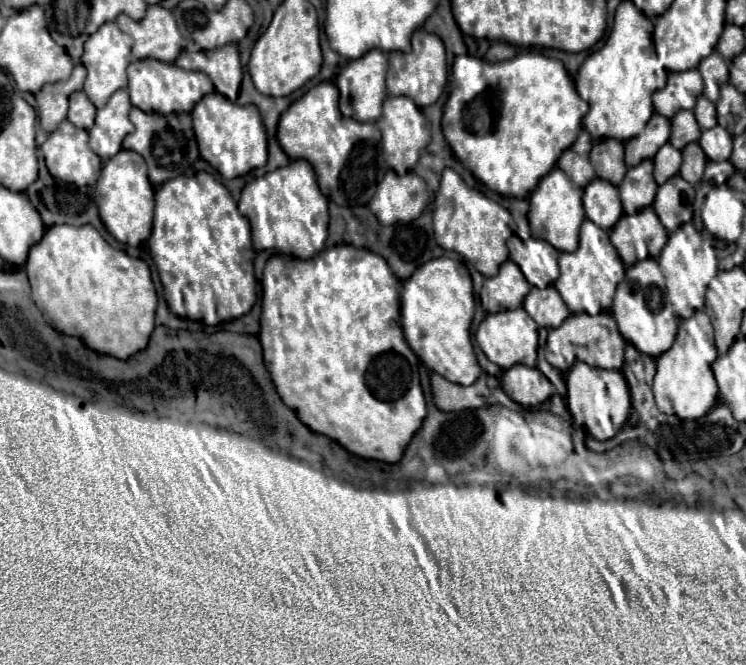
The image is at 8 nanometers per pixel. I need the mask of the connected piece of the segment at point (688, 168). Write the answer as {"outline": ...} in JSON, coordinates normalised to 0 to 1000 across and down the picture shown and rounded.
{"outline":[[[924,215],[916,224],[916,248],[910,263],[921,272],[921,275],[937,275],[942,269],[942,254],[948,248],[948,236],[942,233],[942,224],[937,221],[937,215]]]}

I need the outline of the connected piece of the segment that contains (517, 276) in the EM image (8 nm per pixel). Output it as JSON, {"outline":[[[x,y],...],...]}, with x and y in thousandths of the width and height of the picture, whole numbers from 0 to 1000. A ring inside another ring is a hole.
{"outline":[[[677,392],[669,402],[669,411],[650,423],[642,448],[654,471],[665,471],[698,462],[709,435],[712,429],[701,420],[696,402],[685,392]]]}

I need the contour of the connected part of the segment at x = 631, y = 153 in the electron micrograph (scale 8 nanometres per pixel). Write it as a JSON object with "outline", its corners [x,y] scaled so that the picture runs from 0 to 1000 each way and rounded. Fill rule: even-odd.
{"outline":[[[875,170],[867,191],[849,209],[838,215],[838,245],[840,251],[857,248],[862,239],[875,239],[878,227],[897,212],[899,182],[883,170]]]}

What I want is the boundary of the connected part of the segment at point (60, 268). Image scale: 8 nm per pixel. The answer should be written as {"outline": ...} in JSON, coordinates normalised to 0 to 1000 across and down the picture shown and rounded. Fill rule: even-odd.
{"outline":[[[66,341],[58,353],[58,362],[42,371],[34,408],[39,414],[47,459],[55,459],[58,474],[76,498],[87,504],[101,504],[119,525],[151,534],[157,540],[173,540],[178,531],[197,522],[197,513],[205,501],[205,480],[210,465],[210,444],[205,435],[200,402],[194,392],[173,386],[168,377],[149,371],[127,341]]]}

